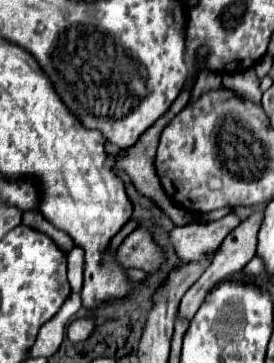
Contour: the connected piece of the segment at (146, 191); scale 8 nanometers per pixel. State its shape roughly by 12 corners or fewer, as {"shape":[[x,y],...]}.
{"shape":[[194,83],[139,140],[124,148],[116,166],[136,190],[160,206],[176,226],[186,210],[160,186],[153,165],[163,128],[189,102]]}

